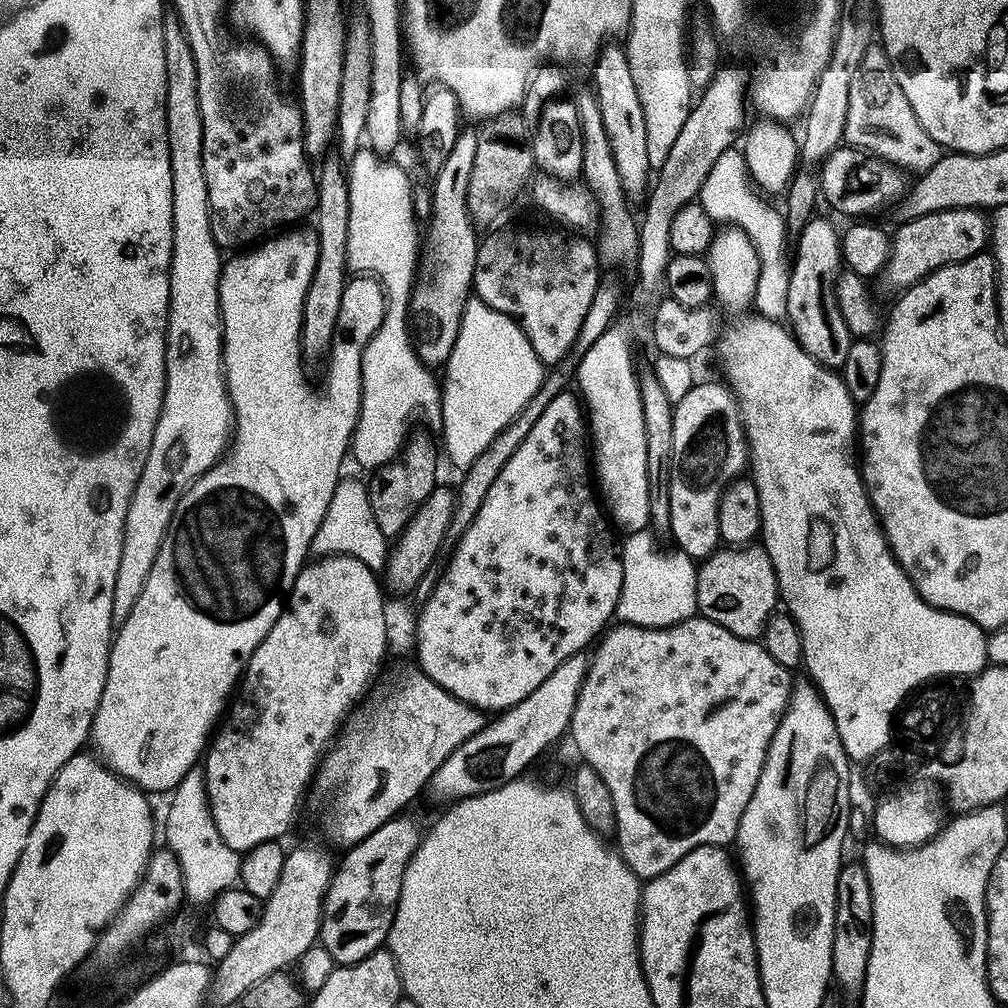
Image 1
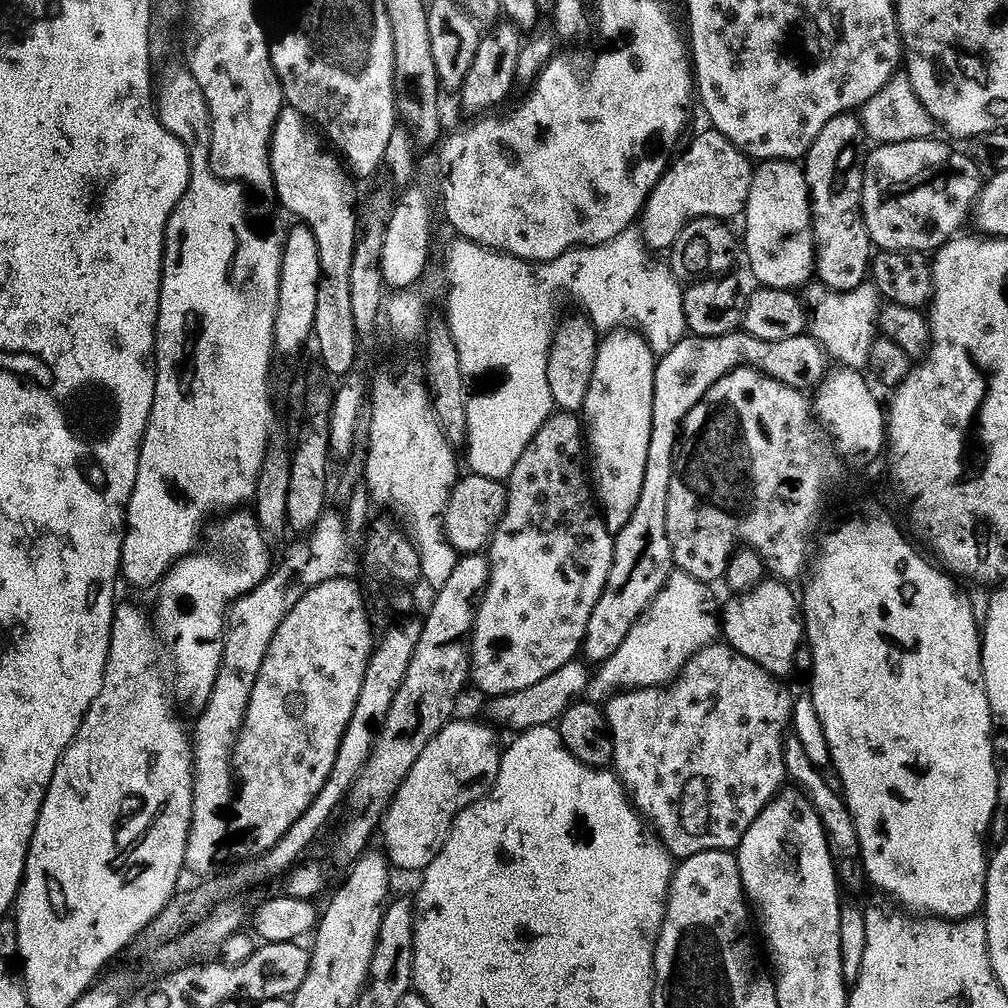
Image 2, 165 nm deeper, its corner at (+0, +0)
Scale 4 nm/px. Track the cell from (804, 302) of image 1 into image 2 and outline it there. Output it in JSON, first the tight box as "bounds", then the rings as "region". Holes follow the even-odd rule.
{"bounds":[802,114,870,291],"region":[[[856,114],[830,118],[808,147],[802,167],[812,205],[812,243],[816,250],[815,275],[834,291],[850,291],[865,283],[870,272],[870,241],[862,214],[862,174],[866,137]]]}

